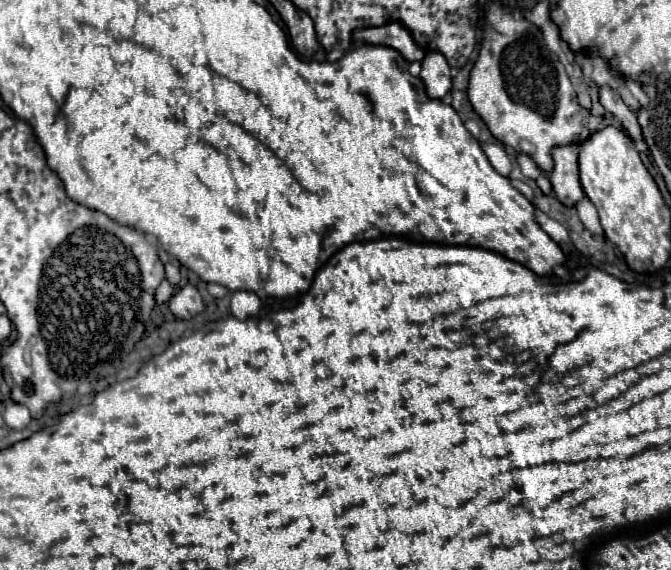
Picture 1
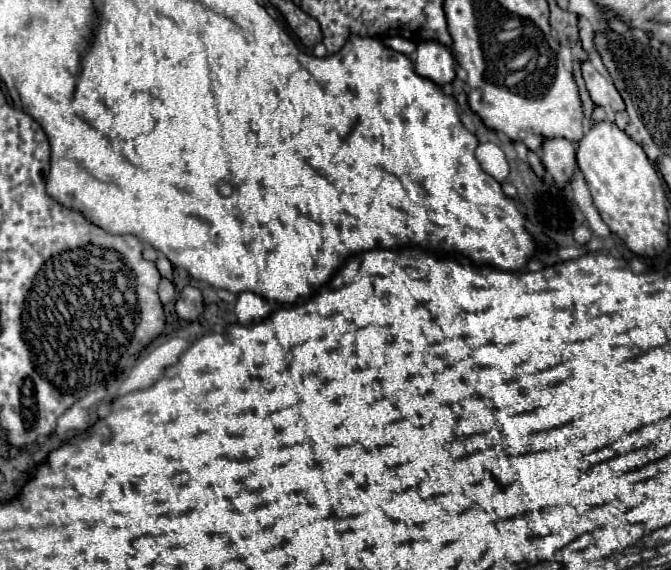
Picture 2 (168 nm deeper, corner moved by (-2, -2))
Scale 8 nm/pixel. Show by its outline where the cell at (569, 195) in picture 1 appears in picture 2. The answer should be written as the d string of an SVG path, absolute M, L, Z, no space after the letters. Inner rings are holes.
M555 137L543 141L543 157L541 157L547 173L555 179L557 187L563 187L567 181L571 181L573 169L575 169L575 149L571 141Z

